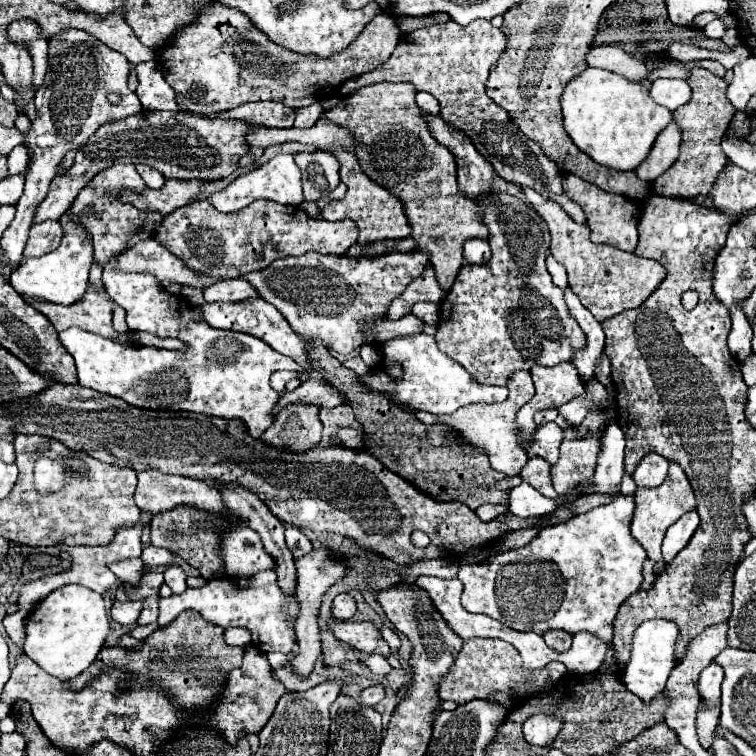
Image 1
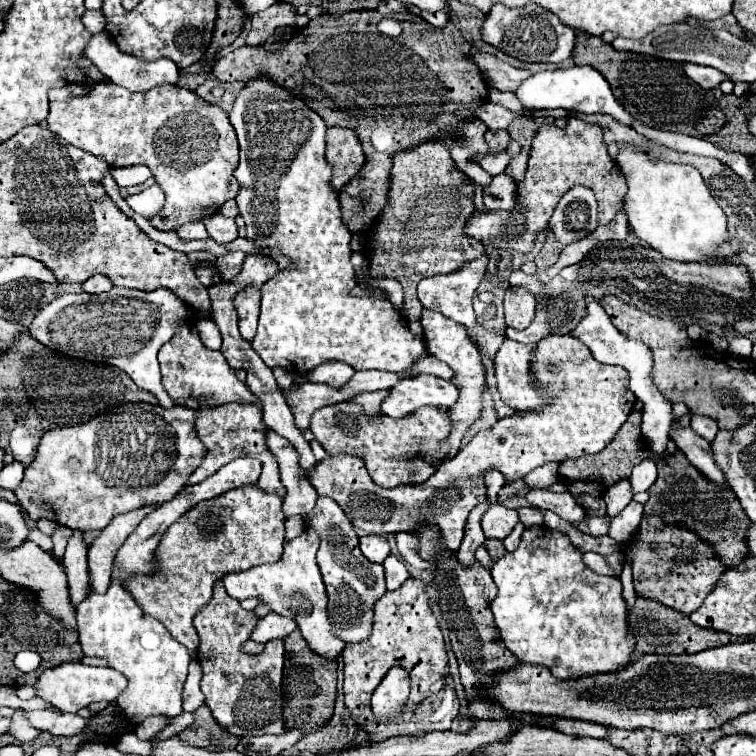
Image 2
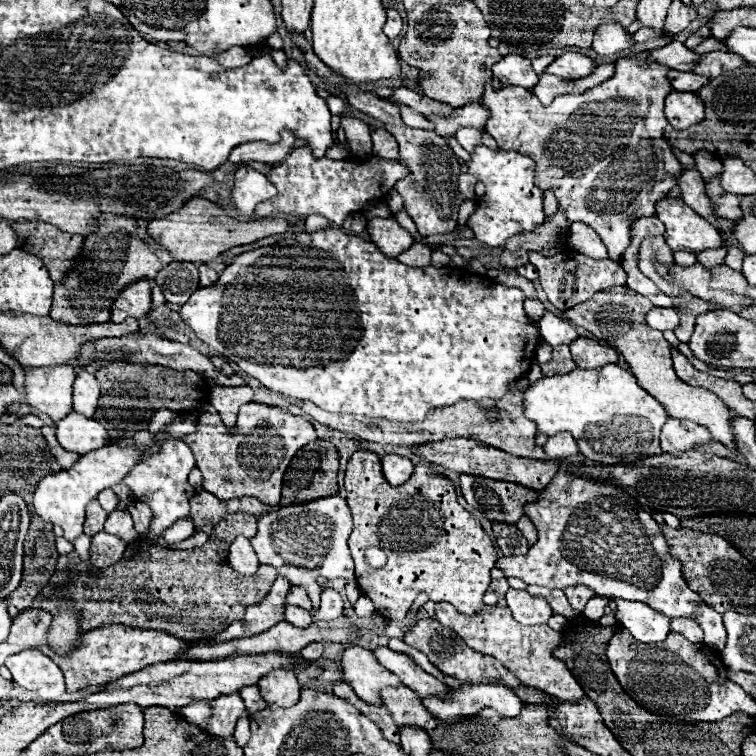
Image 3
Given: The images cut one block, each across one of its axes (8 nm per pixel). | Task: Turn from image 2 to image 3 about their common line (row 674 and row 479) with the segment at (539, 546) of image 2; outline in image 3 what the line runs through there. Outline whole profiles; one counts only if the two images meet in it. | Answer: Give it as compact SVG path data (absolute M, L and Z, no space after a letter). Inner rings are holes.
M562 468L538 496L538 502L524 506L526 516L538 526L538 542L524 556L498 559L496 568L500 568L506 578L520 578L526 584L552 590L586 584L598 596L644 602L672 618L690 616L702 626L706 646L714 650L724 648L726 630L722 616L686 586L680 562L668 554L668 544L656 520L650 512L642 510L634 498L610 484L596 484L574 476L566 472L566 468Z

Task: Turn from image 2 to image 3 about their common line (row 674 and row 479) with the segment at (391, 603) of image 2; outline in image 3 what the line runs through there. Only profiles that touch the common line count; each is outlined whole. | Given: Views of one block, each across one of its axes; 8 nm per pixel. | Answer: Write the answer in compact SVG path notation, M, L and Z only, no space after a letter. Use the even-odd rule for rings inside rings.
M358 450L348 460L344 486L354 518L348 548L356 562L356 580L382 618L404 620L420 592L426 592L432 602L450 602L466 616L484 606L482 596L492 580L490 570L498 554L480 522L458 504L448 478L434 474L428 466L416 466L406 484L392 488L382 476L380 458L374 452ZM370 546L386 552L388 564L384 568L374 570L364 562L364 550Z

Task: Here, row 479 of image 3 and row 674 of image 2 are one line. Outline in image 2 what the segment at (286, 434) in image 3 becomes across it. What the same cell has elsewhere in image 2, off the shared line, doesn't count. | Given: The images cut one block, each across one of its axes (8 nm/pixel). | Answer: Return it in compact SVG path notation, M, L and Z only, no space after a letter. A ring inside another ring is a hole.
M222 580L214 584L212 600L194 616L194 628L200 636L198 662L202 666L202 694L204 704L212 710L216 722L234 736L262 736L284 734L286 722L282 716L282 670L284 670L284 642L270 640L264 652L246 654L242 644L250 640L258 616L244 610L240 602L224 590Z

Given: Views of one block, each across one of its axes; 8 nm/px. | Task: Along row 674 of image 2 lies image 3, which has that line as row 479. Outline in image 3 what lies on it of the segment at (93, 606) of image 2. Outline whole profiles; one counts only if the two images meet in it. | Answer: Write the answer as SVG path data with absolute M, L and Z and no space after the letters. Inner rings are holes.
M166 440L158 454L152 454L148 460L138 462L130 474L124 478L124 484L132 488L134 498L138 502L148 504L154 510L150 530L160 536L168 526L172 526L178 518L186 518L190 512L190 498L194 496L194 488L188 484L188 474L194 468L194 456L190 448L180 440Z

